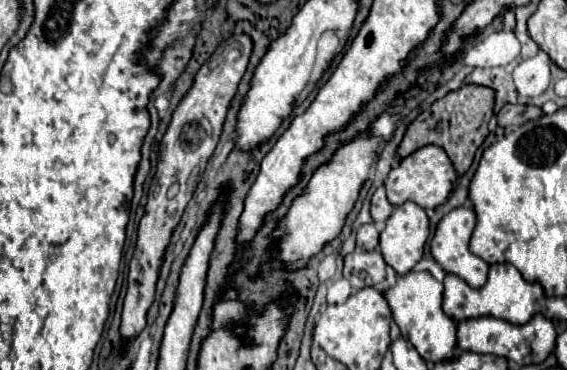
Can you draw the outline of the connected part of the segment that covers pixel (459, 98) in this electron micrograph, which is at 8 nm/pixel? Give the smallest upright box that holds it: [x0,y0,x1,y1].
[396,84,494,176]

